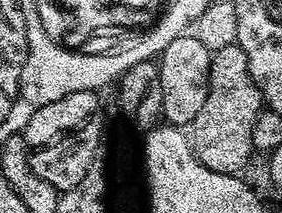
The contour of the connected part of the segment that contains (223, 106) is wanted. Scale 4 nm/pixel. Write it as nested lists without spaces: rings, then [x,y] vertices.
[[[235,42],[232,46],[224,46],[224,50],[216,50],[210,57],[210,77],[206,87],[206,97],[204,106],[200,106],[200,114],[190,121],[188,125],[188,139],[190,151],[195,158],[208,170],[217,172],[237,173],[238,168],[246,164],[246,159],[252,156],[254,147],[252,146],[252,125],[256,123],[259,112],[262,111],[262,95],[258,87],[252,82],[252,74],[248,70],[248,60],[244,58],[244,50]]]

